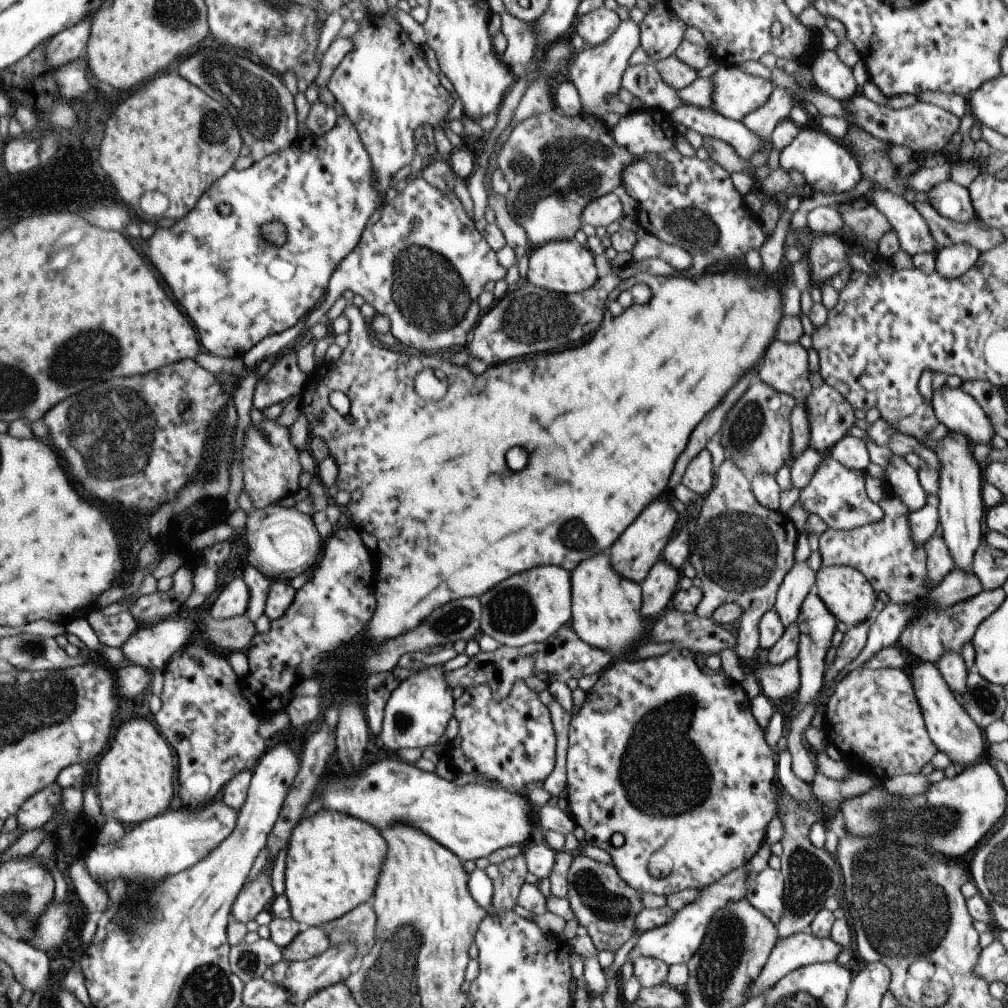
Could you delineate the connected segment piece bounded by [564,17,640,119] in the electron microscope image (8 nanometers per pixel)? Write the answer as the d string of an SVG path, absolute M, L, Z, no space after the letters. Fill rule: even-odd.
M627 17L627 20L622 20L619 23L619 26L613 31L610 38L607 38L604 43L592 45L590 48L575 52L574 56L568 62L564 78L573 83L580 100L580 110L582 114L593 115L601 119L605 113L618 114L622 117L624 114L631 112L628 105L617 96L617 91L621 88L620 82L622 74L628 66L628 58L633 54L637 46L640 46L639 27Z

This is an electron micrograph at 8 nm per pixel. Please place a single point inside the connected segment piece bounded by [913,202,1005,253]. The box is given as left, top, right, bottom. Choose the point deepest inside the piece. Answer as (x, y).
(945, 232)

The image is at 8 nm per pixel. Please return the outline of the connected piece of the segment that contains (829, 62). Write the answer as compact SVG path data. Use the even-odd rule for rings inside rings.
M819 50L809 62L813 87L822 90L840 103L848 101L860 89L835 51Z

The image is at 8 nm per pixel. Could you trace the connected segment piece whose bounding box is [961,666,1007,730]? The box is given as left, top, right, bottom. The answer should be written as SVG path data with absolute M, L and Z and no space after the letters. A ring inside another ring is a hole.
M974 666L966 673L966 691L961 696L965 701L964 711L981 730L999 720L1007 706L1003 686L981 678Z

